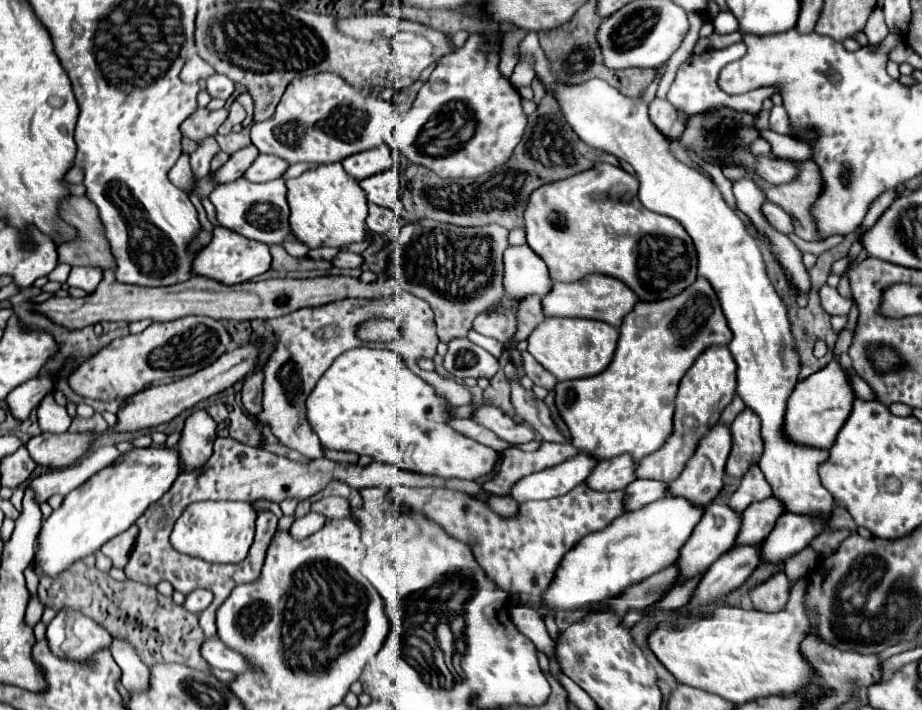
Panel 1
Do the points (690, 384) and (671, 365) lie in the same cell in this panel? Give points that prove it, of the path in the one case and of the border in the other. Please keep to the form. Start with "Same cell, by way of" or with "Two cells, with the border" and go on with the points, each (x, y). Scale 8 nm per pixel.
Two cells, with the border (651, 454), (661, 449), (665, 441), (673, 434), (675, 399), (679, 383), (685, 376), (685, 373), (693, 366), (697, 357), (711, 345), (727, 346)

